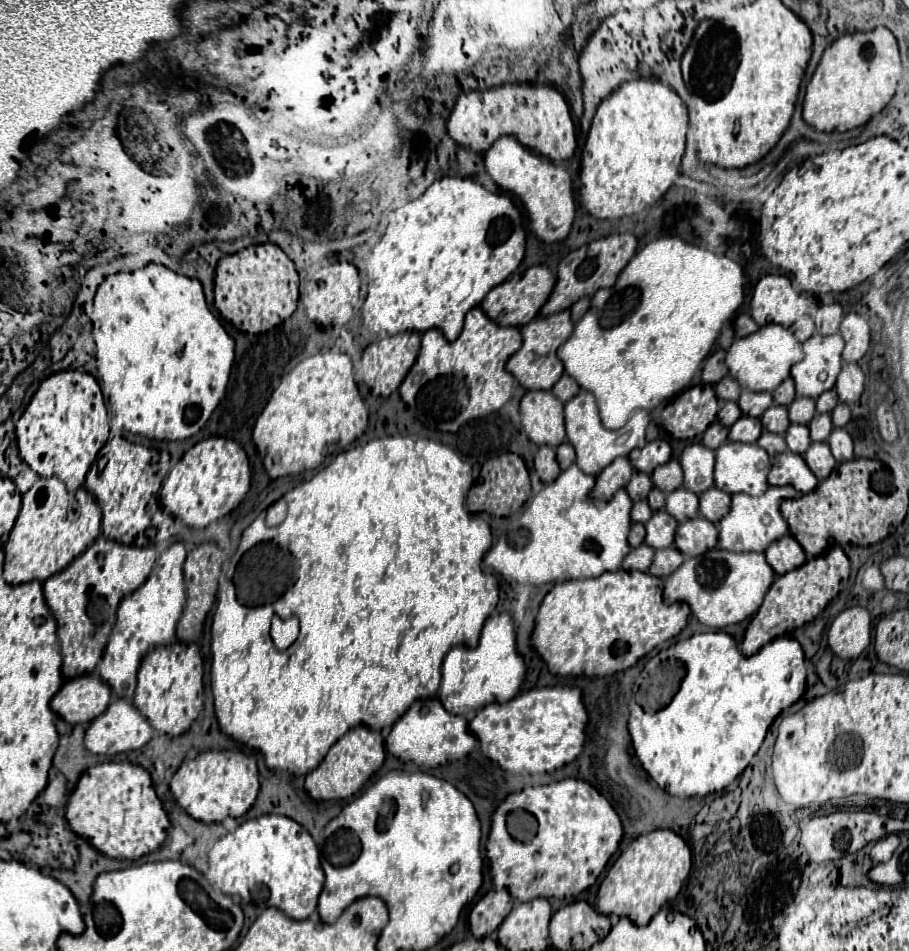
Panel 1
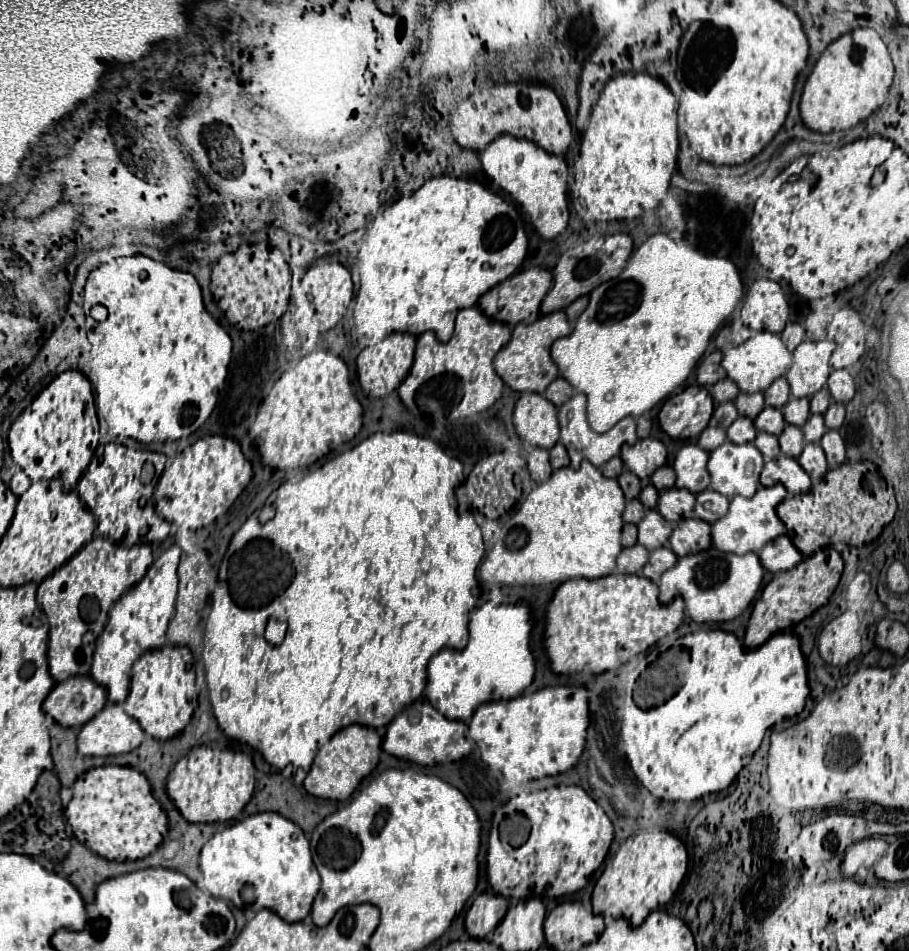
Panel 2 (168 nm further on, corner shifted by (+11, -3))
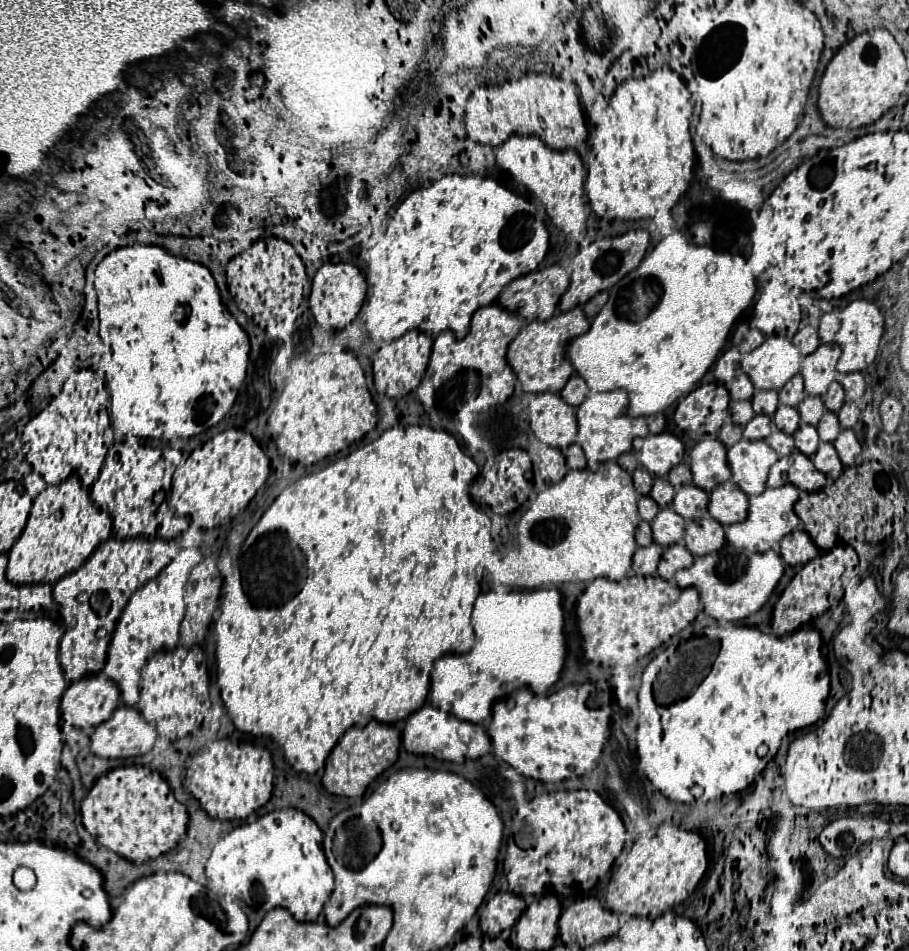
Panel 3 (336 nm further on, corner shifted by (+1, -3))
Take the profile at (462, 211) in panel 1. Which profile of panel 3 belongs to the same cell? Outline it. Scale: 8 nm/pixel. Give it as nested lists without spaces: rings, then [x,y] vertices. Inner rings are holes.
[[[460,174],[444,176],[438,182],[434,182],[432,186],[412,192],[398,206],[398,210],[394,212],[394,216],[392,216],[392,220],[388,224],[386,236],[370,252],[368,266],[366,266],[368,294],[366,294],[366,306],[364,306],[364,316],[362,316],[364,324],[366,324],[368,332],[374,338],[380,338],[380,340],[396,340],[402,334],[406,334],[408,330],[420,330],[420,332],[426,332],[430,336],[436,336],[436,334],[440,334],[444,330],[452,330],[456,334],[456,338],[464,338],[468,334],[470,318],[476,312],[476,308],[492,304],[506,284],[510,284],[514,278],[518,278],[522,274],[528,274],[528,272],[536,270],[536,266],[542,262],[546,252],[548,252],[548,230],[546,230],[544,214],[540,216],[540,210],[534,204],[530,204],[528,200],[512,194],[508,188],[504,188],[494,178],[488,178],[488,176],[460,176]]]

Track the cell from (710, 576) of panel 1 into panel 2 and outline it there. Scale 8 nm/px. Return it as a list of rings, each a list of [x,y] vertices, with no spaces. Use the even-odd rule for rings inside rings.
[[[716,548],[688,554],[676,562],[672,570],[666,570],[660,580],[660,602],[668,604],[674,596],[682,596],[686,612],[694,622],[724,622],[740,616],[756,592],[762,586],[764,566],[758,554],[728,554]]]

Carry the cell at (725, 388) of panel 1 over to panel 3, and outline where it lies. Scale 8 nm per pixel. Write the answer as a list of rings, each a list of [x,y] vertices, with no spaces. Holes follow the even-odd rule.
[[[738,372],[736,378],[728,384],[728,392],[732,400],[750,400],[754,394],[754,386],[750,382],[750,378],[746,378],[746,374]]]

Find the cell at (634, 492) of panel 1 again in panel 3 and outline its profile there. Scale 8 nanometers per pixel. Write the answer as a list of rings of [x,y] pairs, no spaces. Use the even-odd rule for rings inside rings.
[[[638,466],[638,468],[634,470],[632,478],[634,478],[634,488],[636,488],[636,492],[638,492],[640,496],[650,494],[650,488],[652,488],[652,476],[650,476],[642,466]]]

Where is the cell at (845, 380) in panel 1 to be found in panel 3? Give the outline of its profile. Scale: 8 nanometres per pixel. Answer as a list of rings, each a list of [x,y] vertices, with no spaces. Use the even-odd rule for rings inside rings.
[[[850,372],[850,374],[846,374],[846,376],[840,380],[840,384],[842,384],[846,396],[848,396],[850,400],[854,400],[854,402],[864,394],[864,378],[862,378],[860,372]]]

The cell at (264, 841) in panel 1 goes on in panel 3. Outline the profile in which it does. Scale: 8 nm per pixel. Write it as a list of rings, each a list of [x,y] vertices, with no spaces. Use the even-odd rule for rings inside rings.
[[[294,808],[274,810],[226,834],[212,848],[206,862],[206,876],[218,892],[244,900],[260,914],[280,906],[298,922],[314,922],[334,886],[334,874],[322,850],[318,824]]]

